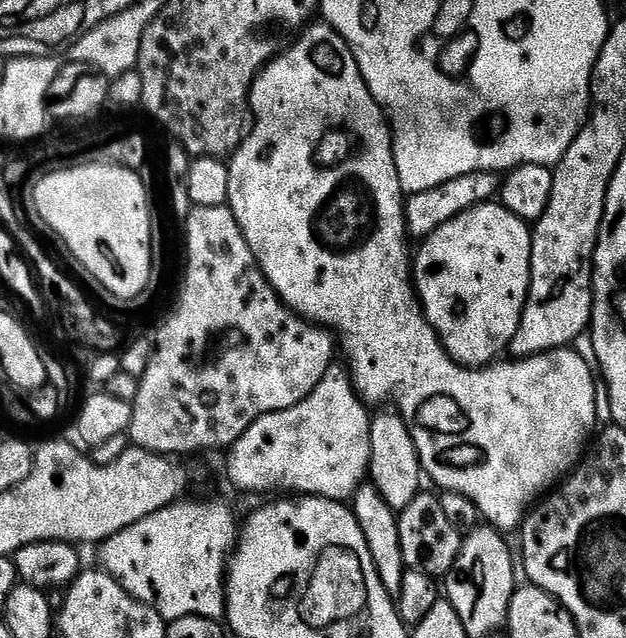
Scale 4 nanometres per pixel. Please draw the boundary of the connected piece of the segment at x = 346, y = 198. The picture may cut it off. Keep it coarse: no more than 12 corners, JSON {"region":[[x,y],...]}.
{"region":[[335,29],[258,74],[228,208],[439,490],[517,530],[599,428],[570,347],[465,367]]}

